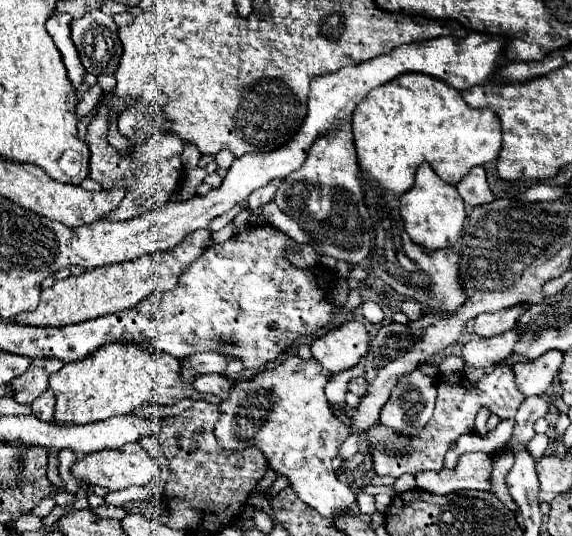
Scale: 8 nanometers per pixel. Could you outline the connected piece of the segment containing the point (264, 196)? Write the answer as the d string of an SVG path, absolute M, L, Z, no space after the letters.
M274 179L274 181L270 181L268 185L256 189L256 191L250 195L250 211L256 209L256 207L260 207L260 205L264 205L264 203L268 203L268 201L272 201L272 197L274 197L276 189L280 187L280 183L282 183L282 179Z

